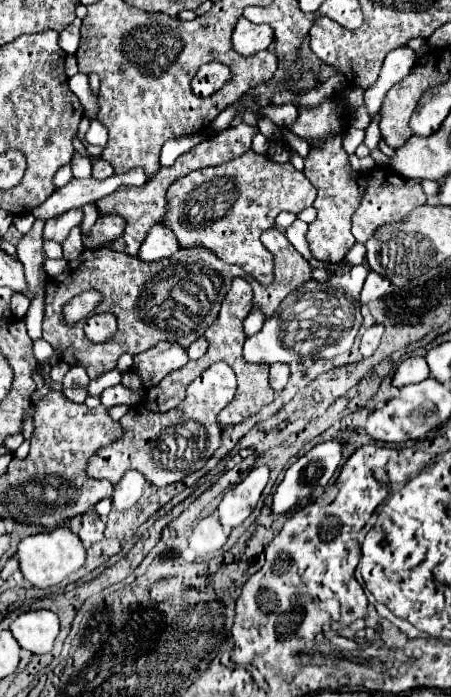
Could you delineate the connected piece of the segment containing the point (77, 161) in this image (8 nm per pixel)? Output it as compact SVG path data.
M76 152L70 166L72 166L74 178L90 178L92 176L92 158L86 152Z

